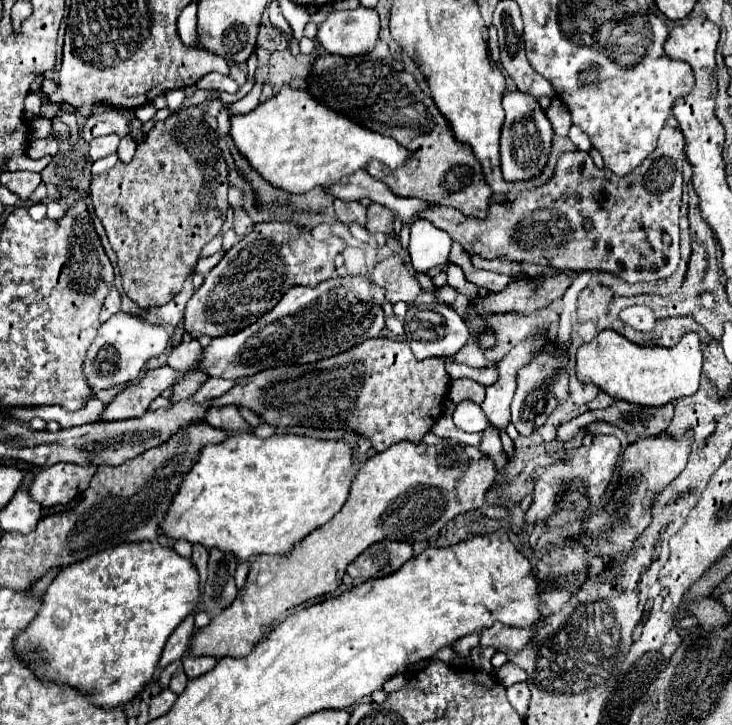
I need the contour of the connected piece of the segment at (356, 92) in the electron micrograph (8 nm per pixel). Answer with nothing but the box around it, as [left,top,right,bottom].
[307,40,491,218]

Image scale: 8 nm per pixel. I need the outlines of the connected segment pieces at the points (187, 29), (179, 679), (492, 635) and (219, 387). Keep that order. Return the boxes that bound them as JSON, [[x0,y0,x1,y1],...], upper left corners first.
[[177,4,201,48],[169,670,187,694],[481,624,539,650],[193,378,235,402]]

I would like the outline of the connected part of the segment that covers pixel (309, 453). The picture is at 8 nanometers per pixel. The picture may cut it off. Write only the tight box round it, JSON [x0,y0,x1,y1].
[161,432,351,562]

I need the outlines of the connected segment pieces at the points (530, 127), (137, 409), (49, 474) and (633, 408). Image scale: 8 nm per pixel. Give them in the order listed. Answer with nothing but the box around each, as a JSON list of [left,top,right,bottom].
[[501,90,553,182],[99,366,191,422],[29,464,97,508],[589,400,673,438]]

